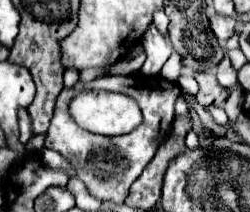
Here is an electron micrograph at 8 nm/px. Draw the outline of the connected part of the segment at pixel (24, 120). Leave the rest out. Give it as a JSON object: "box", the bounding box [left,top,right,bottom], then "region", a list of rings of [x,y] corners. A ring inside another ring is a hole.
{"box":[19,108,31,142],"region":[[[19,108],[19,128],[21,128],[21,142],[27,142],[31,138],[31,116],[25,108]]]}

